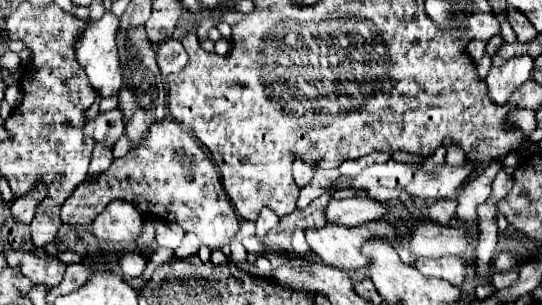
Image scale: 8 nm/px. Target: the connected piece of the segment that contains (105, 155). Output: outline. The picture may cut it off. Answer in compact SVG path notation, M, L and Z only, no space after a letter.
M96 144L94 146L94 154L92 154L92 162L90 168L86 172L86 180L92 182L96 180L100 174L104 174L108 170L108 166L112 164L112 150L106 148L104 144Z

